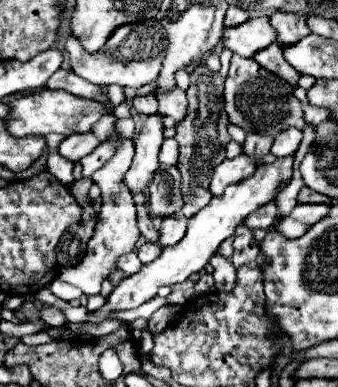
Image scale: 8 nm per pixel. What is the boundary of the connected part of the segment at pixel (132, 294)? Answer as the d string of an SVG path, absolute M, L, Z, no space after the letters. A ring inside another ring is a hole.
M283 157L283 159L277 159L275 163L271 165L259 165L257 171L239 181L239 183L233 183L229 185L223 195L219 197L213 197L209 201L207 207L203 207L197 215L193 215L187 223L187 235L177 243L177 245L171 245L171 247L165 247L161 257L157 257L153 263L149 265L143 265L143 269L131 277L125 277L117 287L115 291L111 293L111 297L107 299L105 307L101 307L99 311L91 313L91 321L93 323L99 323L103 319L109 317L111 311L119 311L119 309L133 309L133 307L139 307L141 303L149 301L153 295L157 295L157 289L163 287L163 285L177 285L177 283L183 283L191 273L199 273L207 263L209 259L217 253L219 245L231 237L237 229L237 225L241 225L253 211L257 211L259 207L263 207L265 203L269 201L275 201L277 193L289 185L291 177L293 177L293 161L295 157Z

